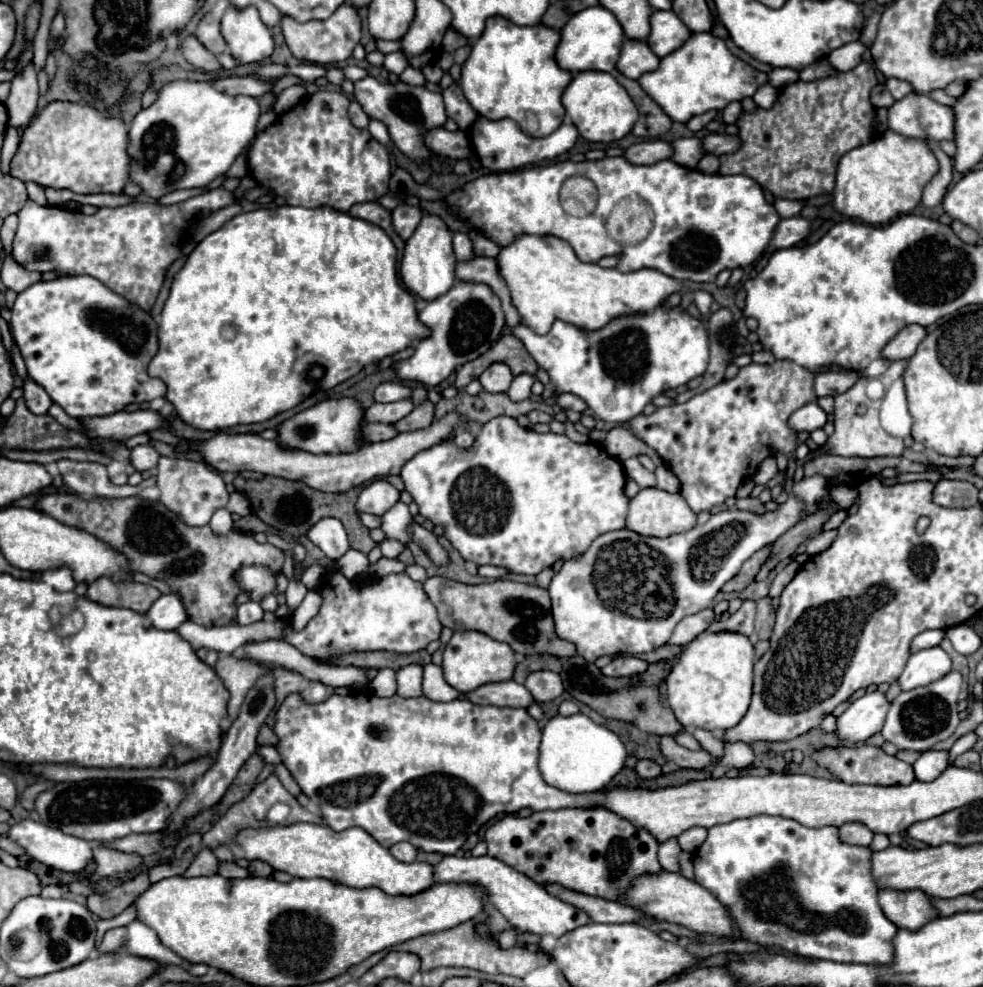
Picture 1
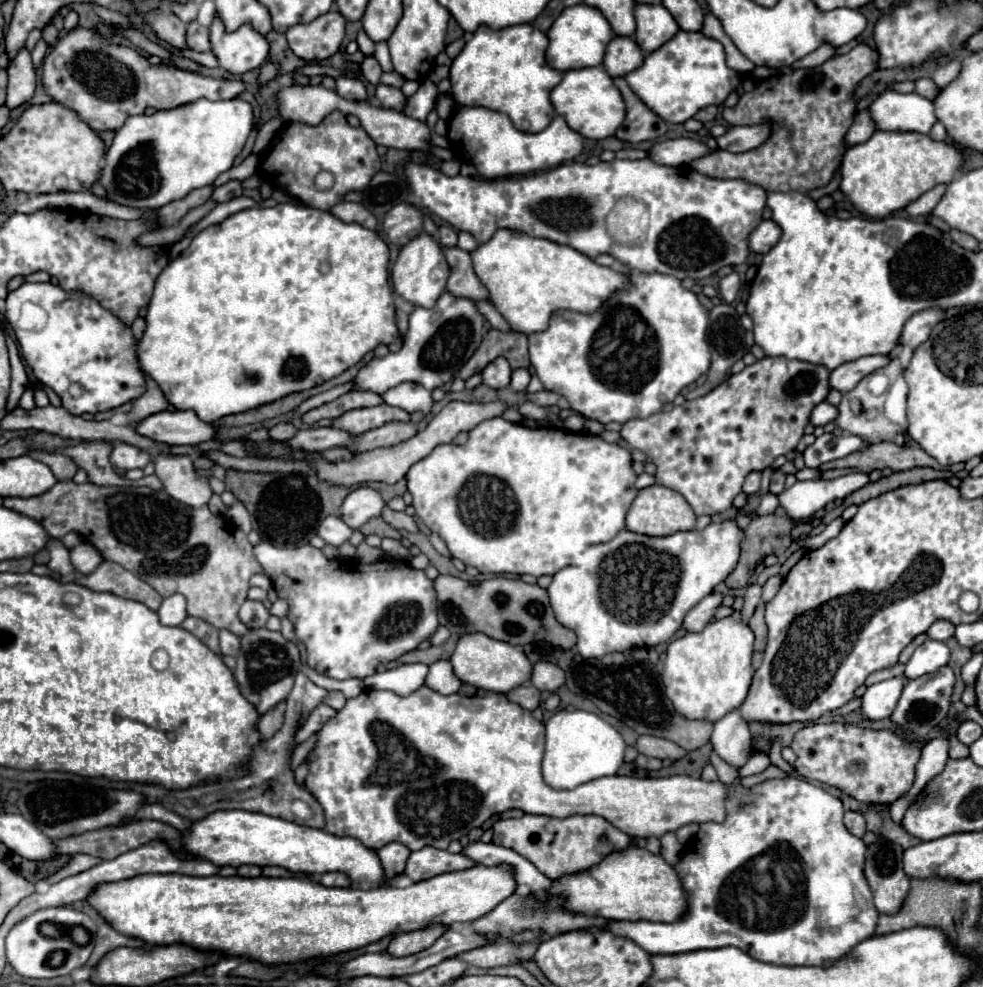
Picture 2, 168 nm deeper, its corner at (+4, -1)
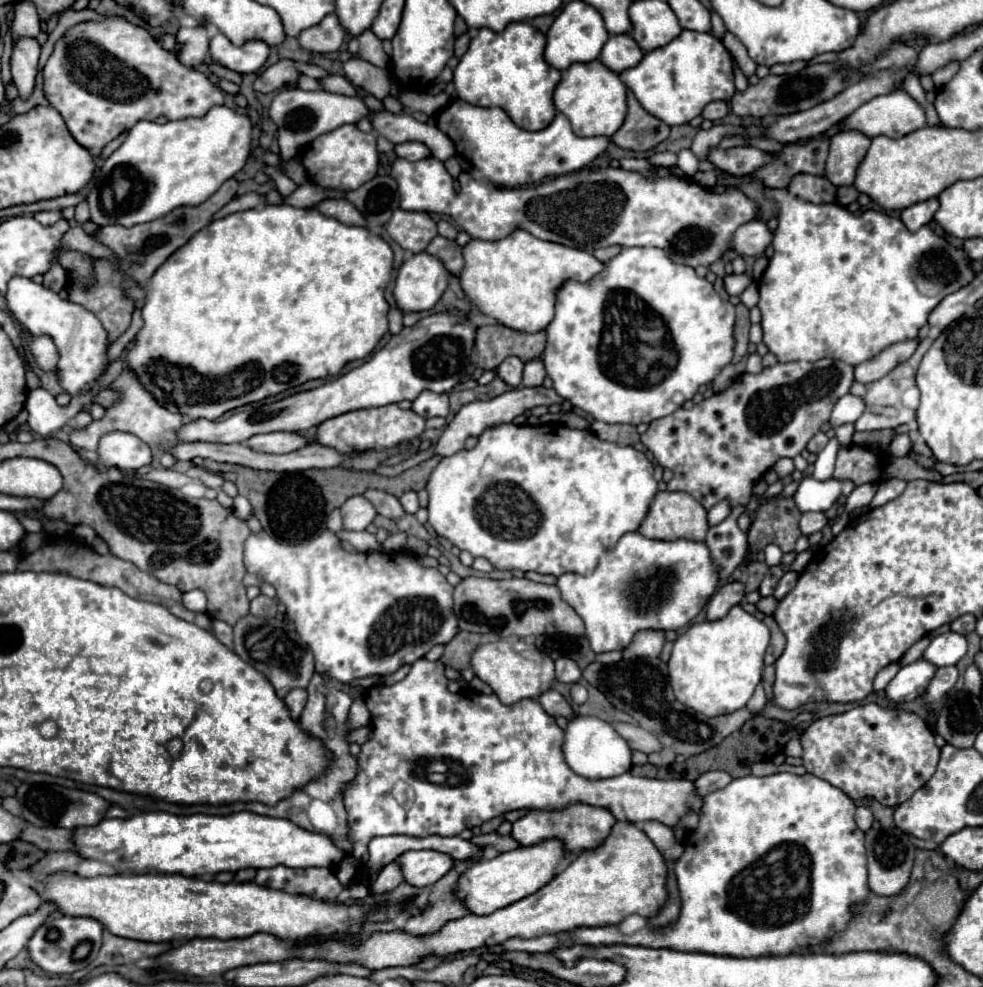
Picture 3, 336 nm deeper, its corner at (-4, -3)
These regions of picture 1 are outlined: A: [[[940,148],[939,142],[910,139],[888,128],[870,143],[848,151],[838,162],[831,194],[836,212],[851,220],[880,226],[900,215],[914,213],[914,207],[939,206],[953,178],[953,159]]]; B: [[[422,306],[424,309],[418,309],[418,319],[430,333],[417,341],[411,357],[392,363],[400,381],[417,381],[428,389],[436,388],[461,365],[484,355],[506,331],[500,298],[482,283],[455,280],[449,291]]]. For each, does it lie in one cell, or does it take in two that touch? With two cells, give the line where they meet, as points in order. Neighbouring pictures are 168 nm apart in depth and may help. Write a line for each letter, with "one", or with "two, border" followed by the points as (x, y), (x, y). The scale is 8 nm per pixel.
A: two, border (927, 140), (931, 151), (938, 161), (939, 168), (923, 187), (919, 201), (920, 206)
B: one

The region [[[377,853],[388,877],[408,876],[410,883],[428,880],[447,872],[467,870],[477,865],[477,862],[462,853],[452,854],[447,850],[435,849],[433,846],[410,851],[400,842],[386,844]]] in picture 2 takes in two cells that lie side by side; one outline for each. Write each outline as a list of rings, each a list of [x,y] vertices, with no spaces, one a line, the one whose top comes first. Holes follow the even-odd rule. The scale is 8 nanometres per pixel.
[[[391,842],[380,848],[377,853],[388,877],[403,876],[404,869],[406,869],[406,861],[409,861],[411,854],[407,846],[400,844],[400,842]]]
[[[425,846],[421,850],[411,851],[409,861],[406,861],[403,876],[410,878],[408,882],[416,883],[439,876],[439,874],[467,870],[476,865],[477,862],[467,858],[462,853],[452,854],[447,850]]]

